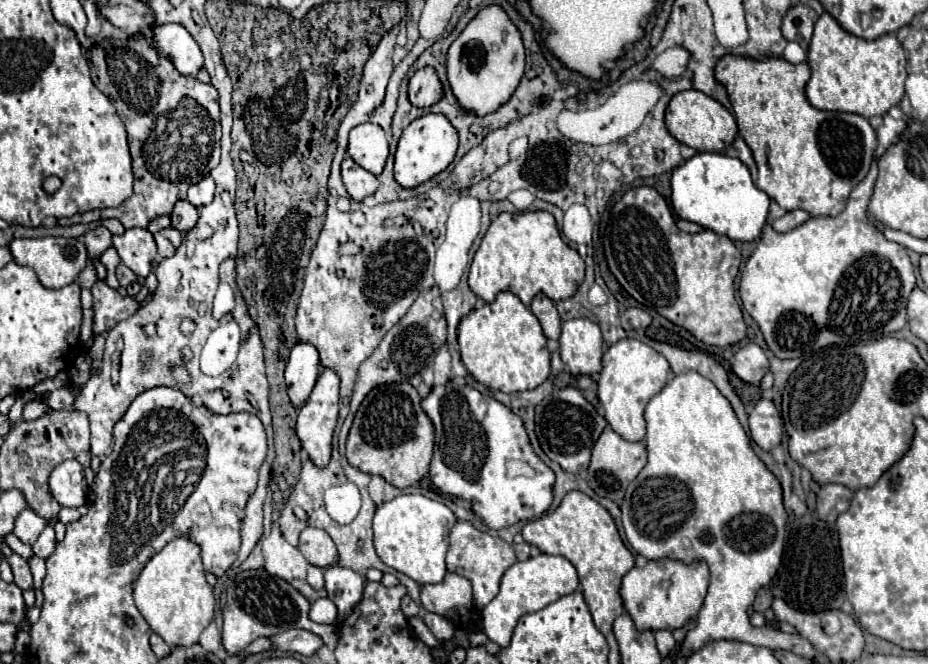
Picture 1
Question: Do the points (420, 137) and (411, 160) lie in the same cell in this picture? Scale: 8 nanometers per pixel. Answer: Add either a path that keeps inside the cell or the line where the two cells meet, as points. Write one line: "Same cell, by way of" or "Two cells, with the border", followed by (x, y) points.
Same cell, by way of (414, 152)

